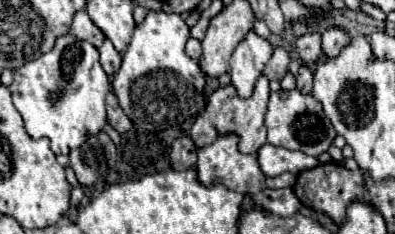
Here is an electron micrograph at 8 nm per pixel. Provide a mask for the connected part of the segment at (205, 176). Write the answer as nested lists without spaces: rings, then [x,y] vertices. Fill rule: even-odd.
[[[234,134],[220,136],[214,144],[200,148],[200,150],[198,150],[196,170],[198,170],[198,180],[200,180],[204,186],[224,184],[224,186],[228,186],[230,190],[244,192],[244,194],[246,194],[246,192],[248,192],[248,194],[256,194],[256,192],[260,192],[260,190],[266,188],[266,176],[262,174],[262,170],[260,170],[260,166],[258,166],[258,162],[256,162],[256,156],[238,152],[238,138],[236,138]]]

